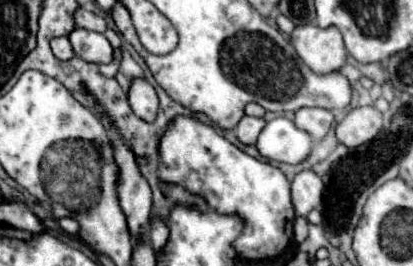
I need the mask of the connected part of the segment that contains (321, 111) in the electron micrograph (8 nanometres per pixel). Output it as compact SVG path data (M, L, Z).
M300 108L296 110L296 118L294 118L294 124L300 130L310 132L314 140L324 138L332 122L334 122L334 114L326 108Z

